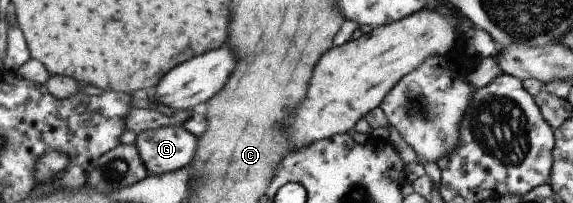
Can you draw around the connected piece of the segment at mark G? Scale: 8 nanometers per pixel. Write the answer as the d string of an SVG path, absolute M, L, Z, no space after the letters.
M165 126L138 133L134 146L145 171L157 176L187 167L197 138L183 126Z

